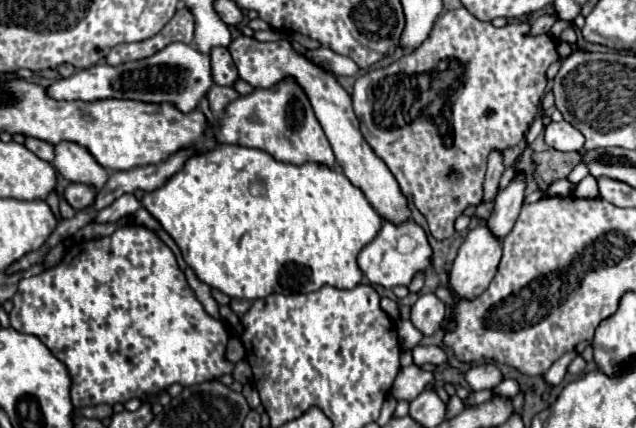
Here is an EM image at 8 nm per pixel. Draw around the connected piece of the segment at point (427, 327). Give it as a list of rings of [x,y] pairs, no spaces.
[[[426,293],[420,295],[418,301],[412,305],[410,321],[424,335],[432,335],[436,329],[440,329],[444,317],[446,317],[446,305],[434,293]]]

